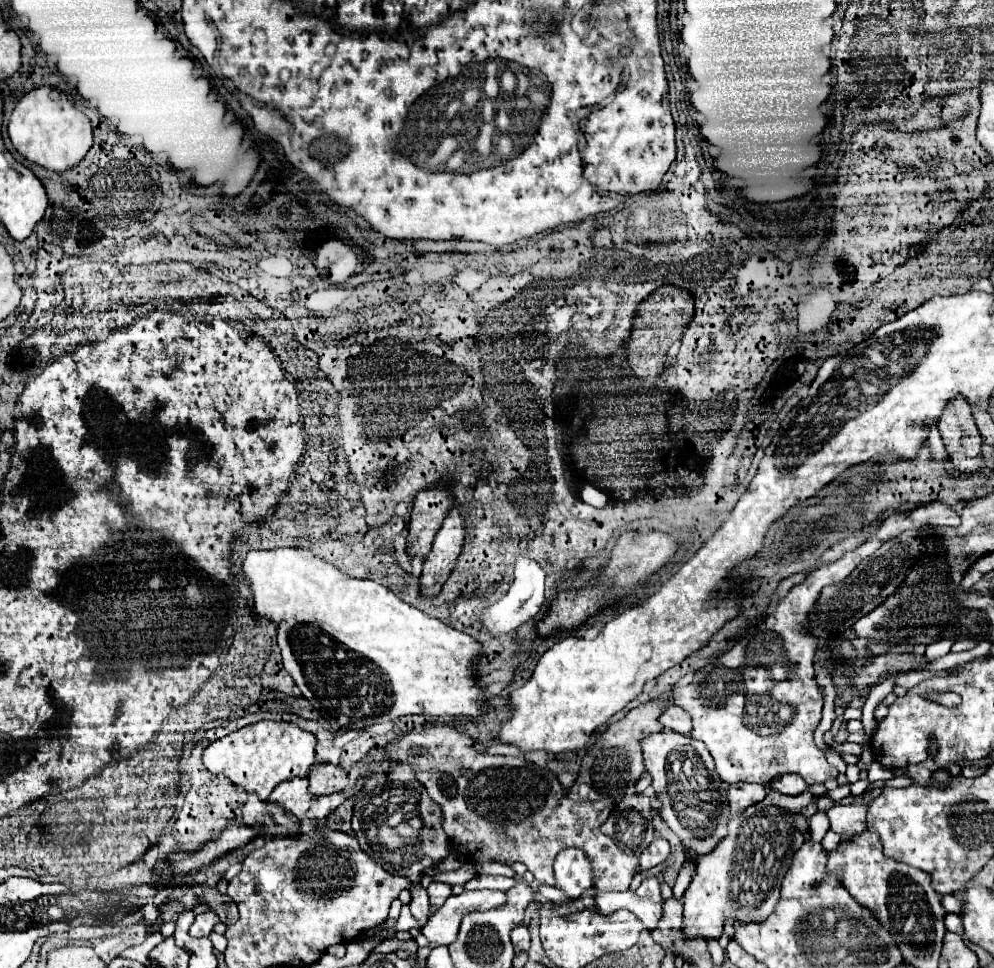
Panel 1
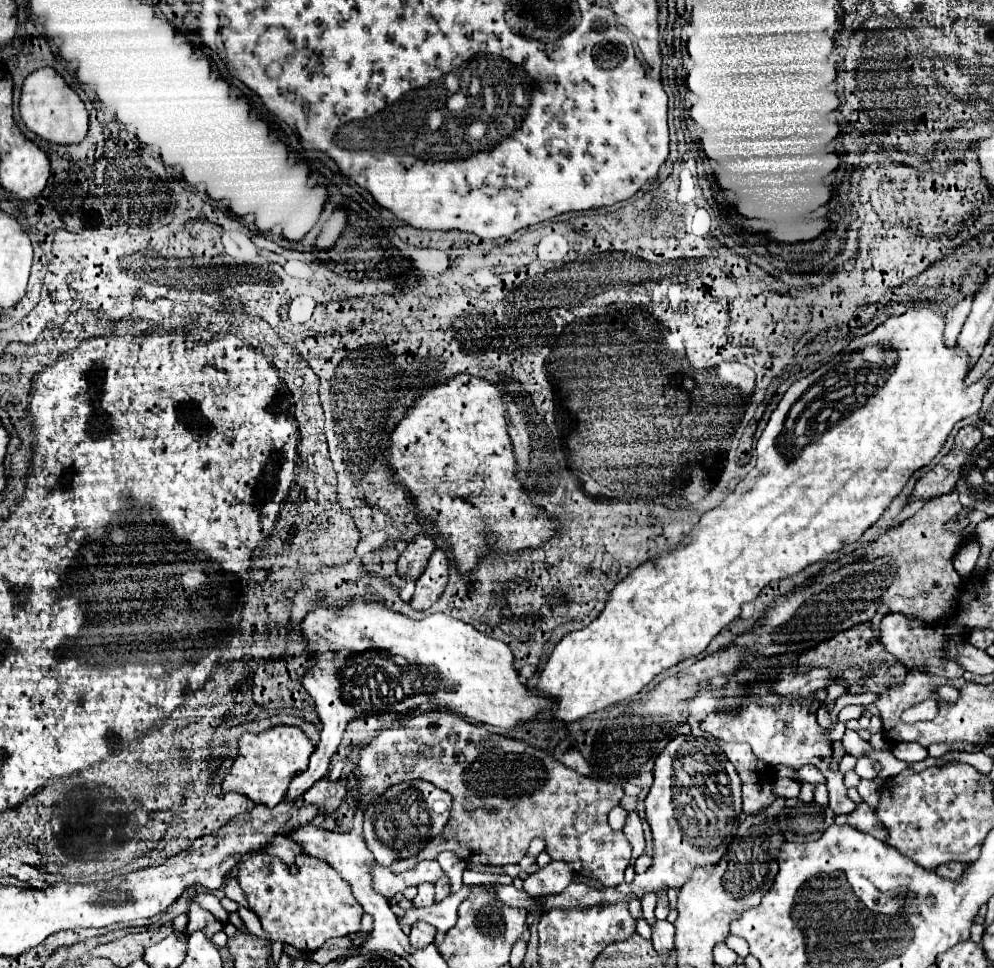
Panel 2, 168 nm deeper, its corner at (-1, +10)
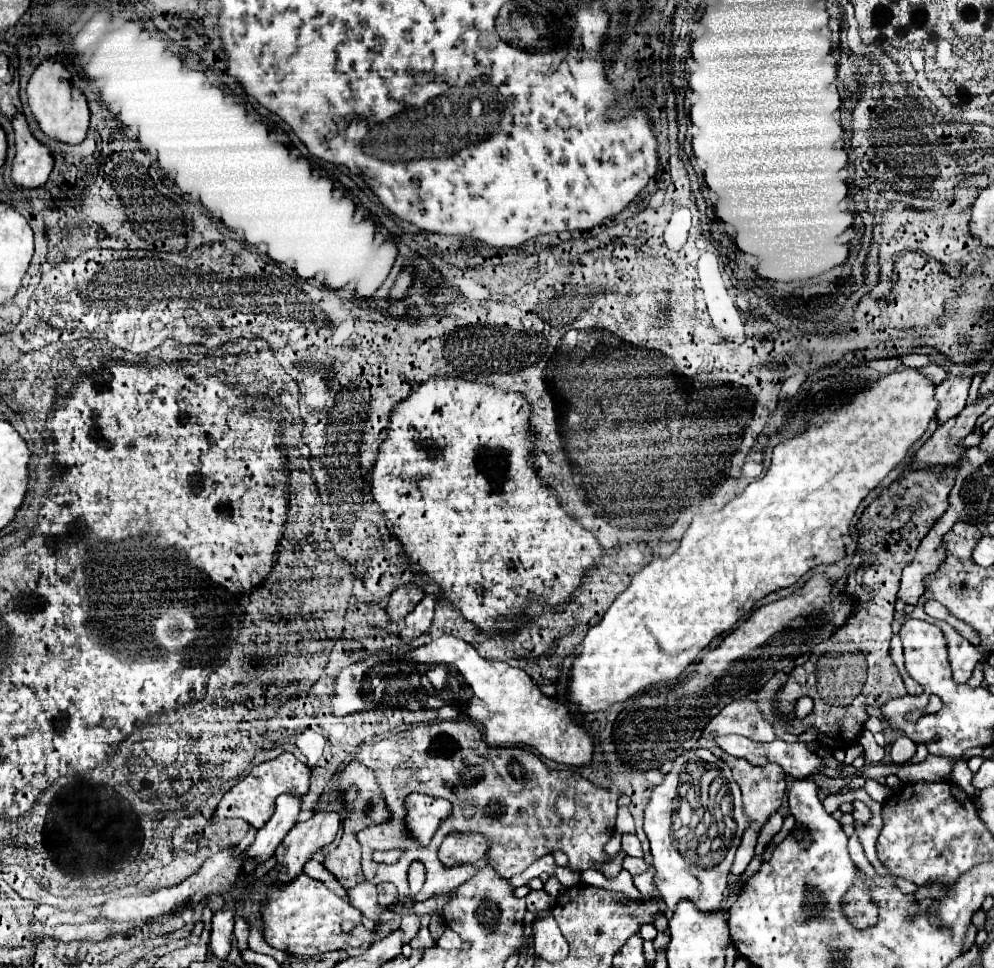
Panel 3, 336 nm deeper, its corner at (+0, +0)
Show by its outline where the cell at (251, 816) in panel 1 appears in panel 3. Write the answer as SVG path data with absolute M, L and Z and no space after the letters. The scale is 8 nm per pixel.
M358 882L352 888L346 888L346 894L350 898L350 904L354 908L358 908L366 918L374 920L376 924L380 924L382 914L386 912L386 906L380 906L376 900L376 886L370 882Z

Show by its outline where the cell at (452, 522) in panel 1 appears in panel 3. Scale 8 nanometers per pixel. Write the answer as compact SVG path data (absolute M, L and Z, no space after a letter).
M428 594L428 596L424 596L424 598L416 604L416 608L404 618L406 624L404 624L402 632L400 632L400 636L402 636L406 642L410 642L412 638L416 638L416 636L420 636L420 634L424 634L424 632L428 630L428 626L430 626L430 622L432 622L432 616L434 616L436 602L438 602L436 596L434 596L434 594Z

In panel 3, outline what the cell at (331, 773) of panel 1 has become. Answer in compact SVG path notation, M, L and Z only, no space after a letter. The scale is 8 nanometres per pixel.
M316 812L310 820L294 824L286 838L276 848L276 860L280 866L278 882L290 882L296 878L304 864L326 844L330 844L340 828L338 812Z

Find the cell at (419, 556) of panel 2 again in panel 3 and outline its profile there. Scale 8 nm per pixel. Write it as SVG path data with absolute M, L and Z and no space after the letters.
M404 584L400 588L396 588L390 596L388 602L388 614L392 620L400 620L404 618L420 600L424 598L424 592L418 584Z

